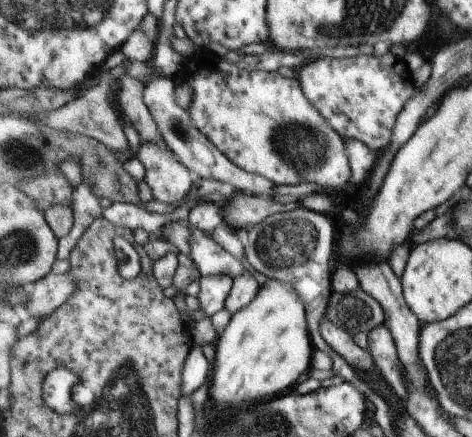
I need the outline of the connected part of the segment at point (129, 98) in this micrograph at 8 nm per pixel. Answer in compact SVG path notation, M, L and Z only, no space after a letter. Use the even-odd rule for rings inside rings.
M129 75L120 78L119 105L140 136L143 144L161 142L164 140L158 122L151 114L150 107L144 100L144 86L141 80L135 80Z

